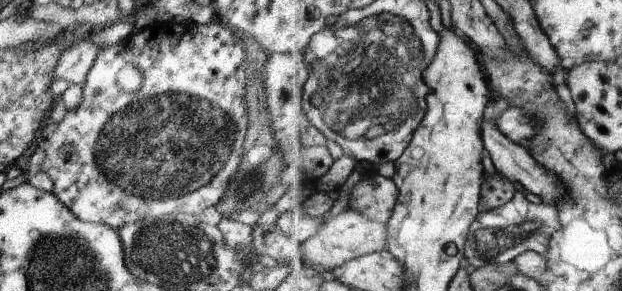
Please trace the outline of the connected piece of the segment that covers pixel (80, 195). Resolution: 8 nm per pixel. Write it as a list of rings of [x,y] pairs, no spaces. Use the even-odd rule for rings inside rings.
[[[214,19],[205,24],[194,24],[187,20],[184,23],[156,22],[139,31],[132,31],[130,35],[118,45],[109,46],[99,50],[93,64],[83,81],[81,101],[75,109],[66,111],[60,122],[54,123],[47,115],[43,126],[35,133],[33,148],[41,149],[45,153],[40,166],[40,171],[45,172],[53,183],[53,196],[62,204],[76,219],[93,224],[101,223],[117,230],[125,223],[134,223],[136,220],[145,219],[149,213],[151,217],[163,217],[178,213],[198,216],[203,209],[212,207],[223,197],[227,191],[229,179],[239,167],[241,159],[243,138],[247,131],[247,111],[244,100],[245,80],[249,68],[253,68],[246,60],[241,35],[227,28],[220,19]],[[63,145],[69,145],[71,151],[61,156],[59,149]]]

